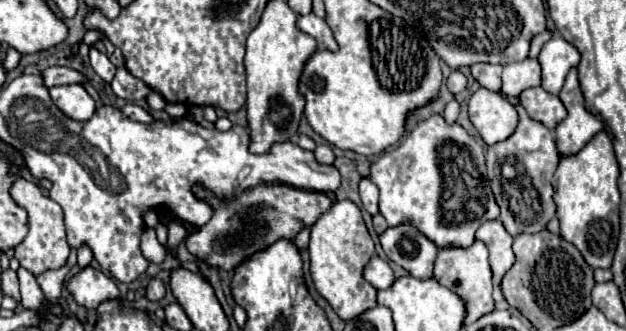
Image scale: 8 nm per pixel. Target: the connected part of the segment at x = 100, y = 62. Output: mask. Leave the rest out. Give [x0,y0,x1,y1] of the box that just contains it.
[90,48,116,82]

